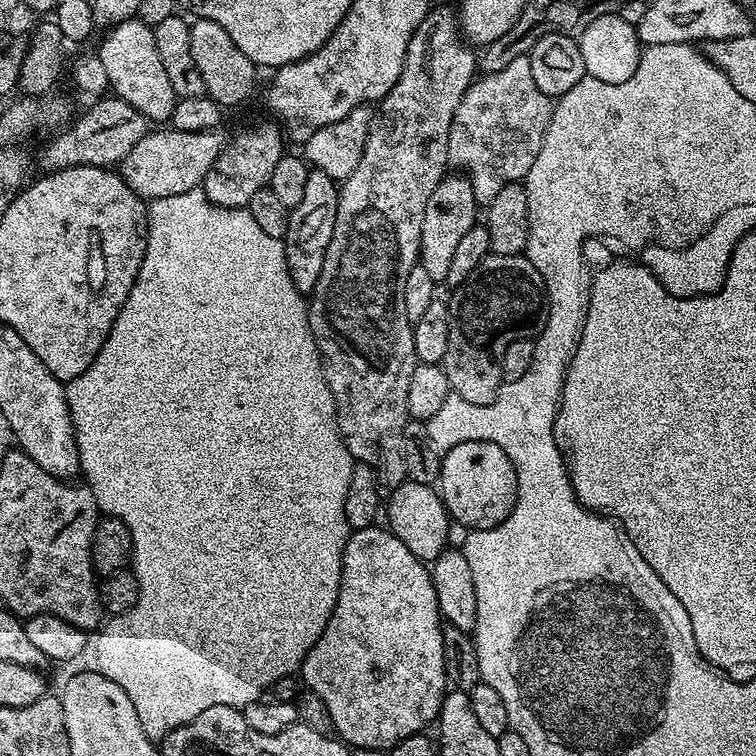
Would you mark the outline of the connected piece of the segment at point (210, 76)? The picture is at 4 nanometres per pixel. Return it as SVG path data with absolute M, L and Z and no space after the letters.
M193 19L190 24L190 55L194 58L194 66L198 66L198 74L202 74L204 91L221 109L236 108L244 104L252 96L256 88L256 72L258 66L238 46L234 46L234 38L218 26L218 22Z

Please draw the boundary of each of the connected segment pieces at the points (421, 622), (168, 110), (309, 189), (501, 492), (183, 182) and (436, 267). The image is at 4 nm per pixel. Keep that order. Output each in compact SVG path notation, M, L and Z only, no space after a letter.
M373 526L370 528L355 529L349 535L344 553L342 554L342 578L340 579L340 589L338 590L338 602L334 606L334 614L326 622L326 630L314 642L314 646L306 654L302 677L306 683L307 691L313 692L326 704L330 714L331 727L335 735L343 743L357 748L378 748L381 750L391 750L402 738L410 738L414 734L424 732L427 724L437 719L440 715L440 707L446 695L446 677L444 674L444 651L442 650L442 617L438 598L434 594L434 582L429 565L423 560L414 558L402 542L393 532L388 531L384 526Z
M139 18L113 24L107 29L108 37L101 42L98 54L102 58L108 87L115 99L134 106L134 110L138 110L138 114L142 114L150 122L168 122L172 119L178 98L174 94L174 86L170 86L165 68L162 67L162 58L158 55L152 29L153 25L144 24Z
M312 170L306 178L306 191L302 202L298 202L298 206L289 211L288 229L283 238L284 253L290 278L299 292L310 294L318 286L318 278L322 274L322 262L326 258L326 250L334 234L339 197L337 181L332 180L330 174Z
M473 438L458 442L458 446L443 453L438 491L440 501L444 504L449 517L455 523L457 520L464 530L493 528L505 520L510 510L514 510L518 478L502 446L494 446L494 442Z
M171 126L165 132L149 130L142 142L126 154L118 166L118 175L124 179L126 186L145 202L158 198L170 198L174 194L186 194L191 188L200 188L207 181L218 154L222 154L226 143L223 131L180 132Z
M448 174L438 182L434 194L430 194L430 202L426 202L426 218L422 218L422 238L418 263L437 282L447 281L450 274L450 262L454 258L454 250L459 240L478 222L478 205L474 198L472 184L463 174Z

